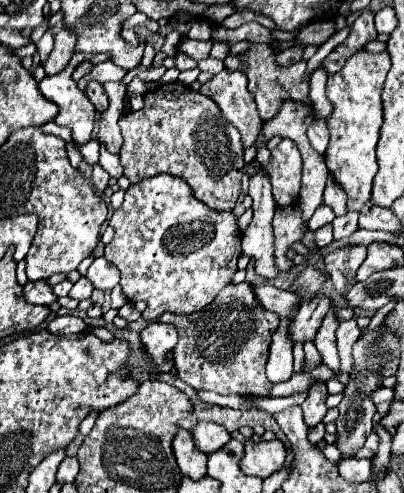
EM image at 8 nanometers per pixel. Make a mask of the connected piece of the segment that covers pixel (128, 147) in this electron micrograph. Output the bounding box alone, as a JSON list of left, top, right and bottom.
[119,82,243,210]

